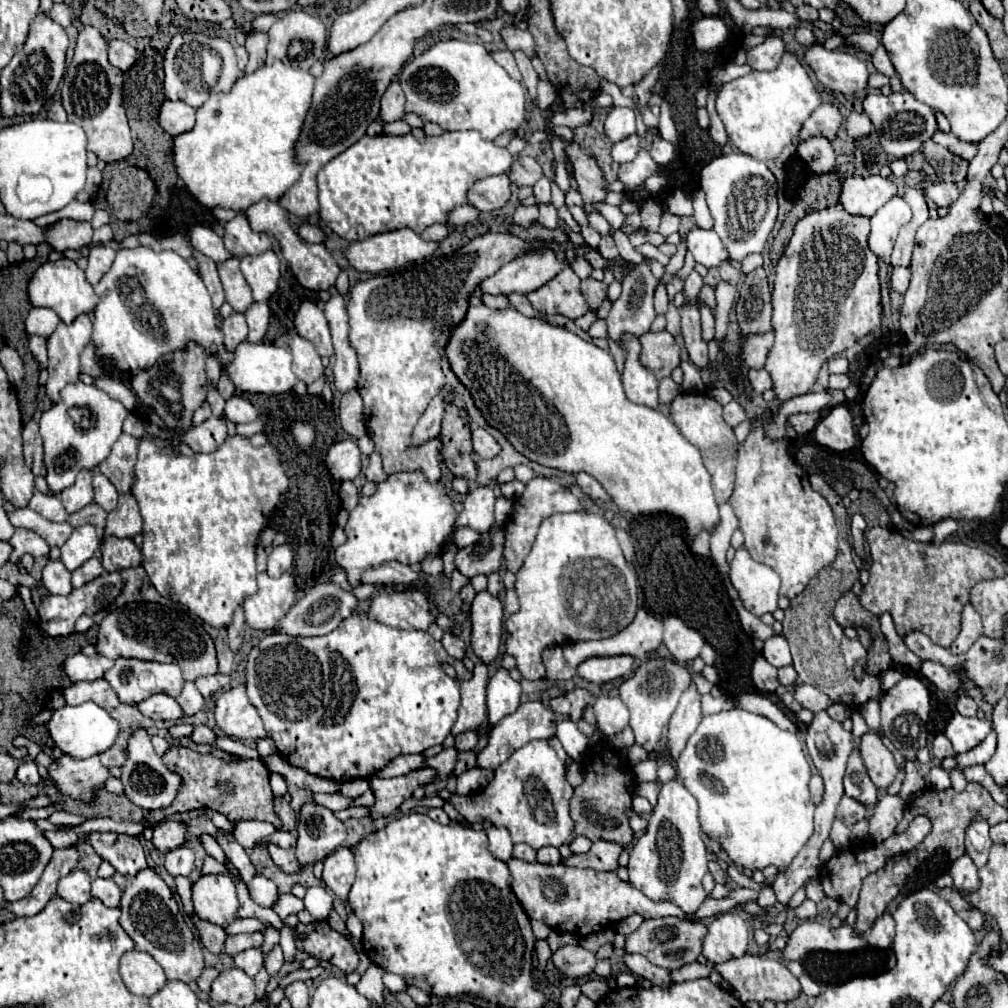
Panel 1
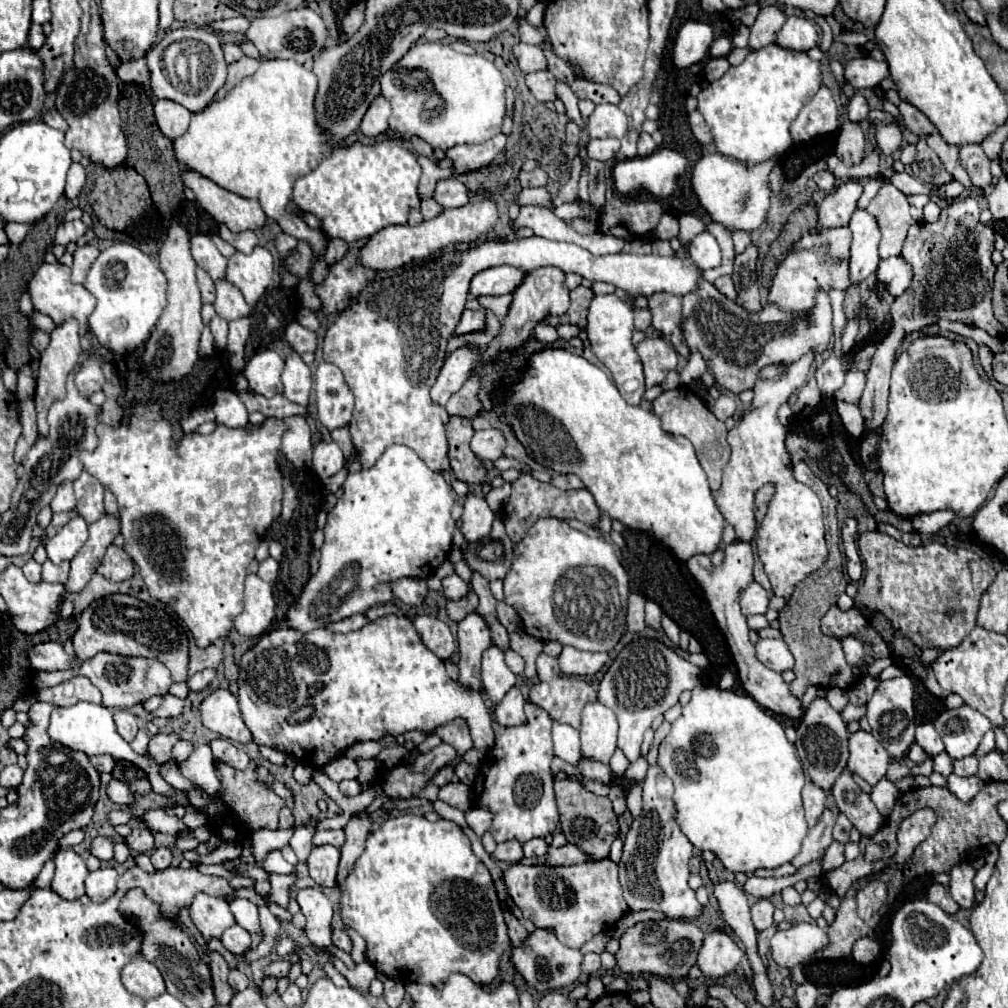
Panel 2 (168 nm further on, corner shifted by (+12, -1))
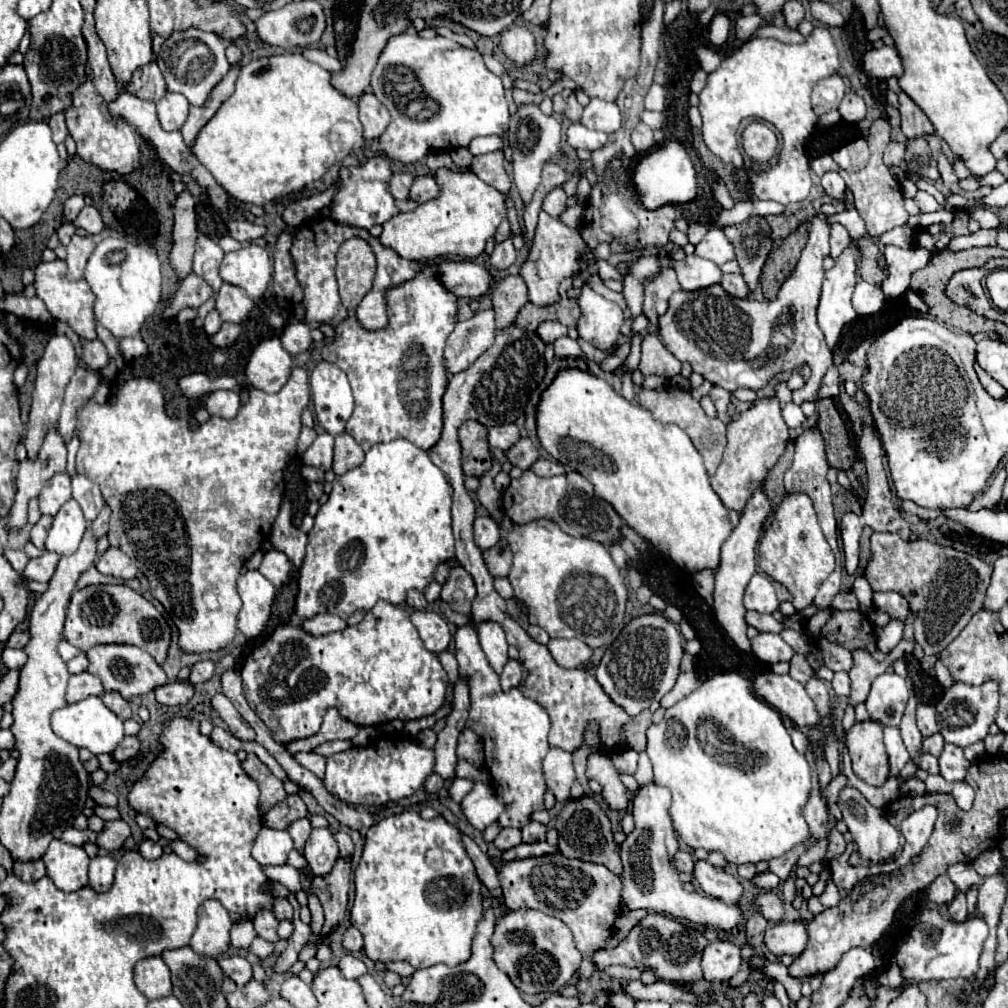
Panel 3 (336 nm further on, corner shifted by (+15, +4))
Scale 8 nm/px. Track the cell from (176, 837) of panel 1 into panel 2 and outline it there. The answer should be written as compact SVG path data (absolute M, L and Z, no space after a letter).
M138 827L138 829L132 829L128 837L124 837L124 843L138 853L146 853L154 847L154 835L146 827Z

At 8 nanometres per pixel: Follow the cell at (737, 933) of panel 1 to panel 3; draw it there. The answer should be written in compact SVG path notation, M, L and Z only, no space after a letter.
M715 940L705 946L701 968L707 982L725 982L739 972L741 952L729 940Z

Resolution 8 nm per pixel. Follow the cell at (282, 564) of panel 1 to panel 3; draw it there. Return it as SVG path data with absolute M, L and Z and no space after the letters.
M271 548L271 550L265 552L265 556L263 556L263 562L261 562L261 566L259 566L259 572L261 572L271 584L281 586L281 584L285 584L287 578L289 578L291 562L289 562L289 558L287 558L283 552Z

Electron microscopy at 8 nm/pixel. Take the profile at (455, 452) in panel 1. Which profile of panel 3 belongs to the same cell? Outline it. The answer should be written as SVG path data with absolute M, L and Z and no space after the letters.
M467 420L459 428L459 440L463 448L463 474L483 476L491 468L487 428L477 420Z

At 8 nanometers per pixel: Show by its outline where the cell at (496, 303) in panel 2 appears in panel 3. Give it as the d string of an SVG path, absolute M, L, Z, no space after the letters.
M507 276L495 286L491 300L497 328L503 330L517 318L519 310L527 304L527 286L519 276Z

